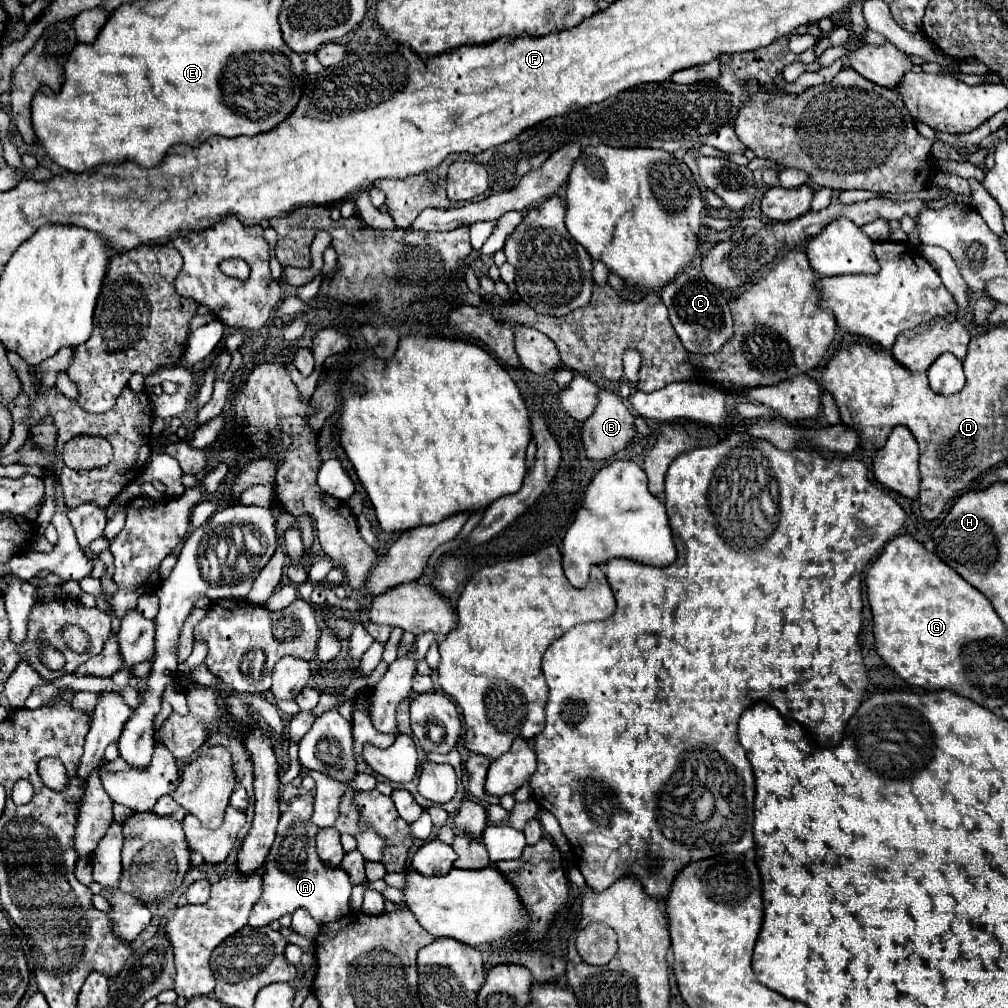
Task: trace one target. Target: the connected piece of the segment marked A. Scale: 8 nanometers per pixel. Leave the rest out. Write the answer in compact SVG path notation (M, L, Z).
M313 796L293 798L279 820L277 838L267 856L267 868L263 876L261 900L253 906L249 926L267 926L271 920L279 920L283 914L293 914L297 908L307 908L317 924L327 924L343 918L351 912L351 880L341 868L329 868L315 852L315 828L309 818L313 812Z

